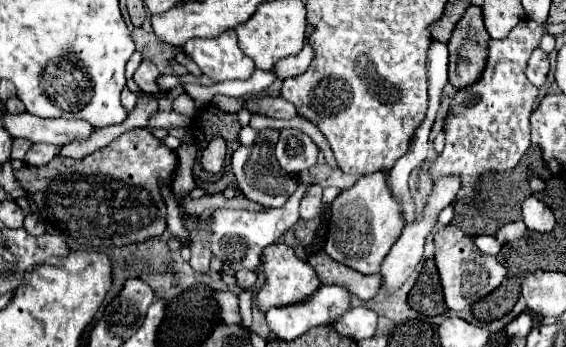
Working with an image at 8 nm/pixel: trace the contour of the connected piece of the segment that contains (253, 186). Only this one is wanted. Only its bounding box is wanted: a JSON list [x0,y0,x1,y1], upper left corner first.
[232,131,298,207]

